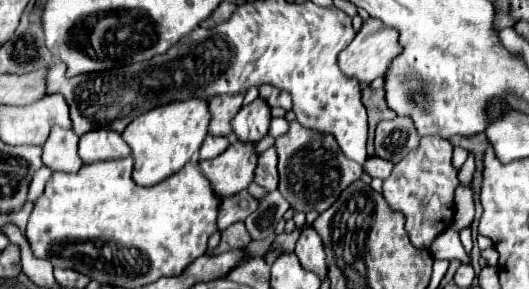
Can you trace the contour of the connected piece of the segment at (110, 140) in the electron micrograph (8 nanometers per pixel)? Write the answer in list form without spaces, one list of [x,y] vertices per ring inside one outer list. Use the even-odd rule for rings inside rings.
[[[91,130],[79,140],[79,156],[85,164],[129,156],[131,150],[115,130]]]

